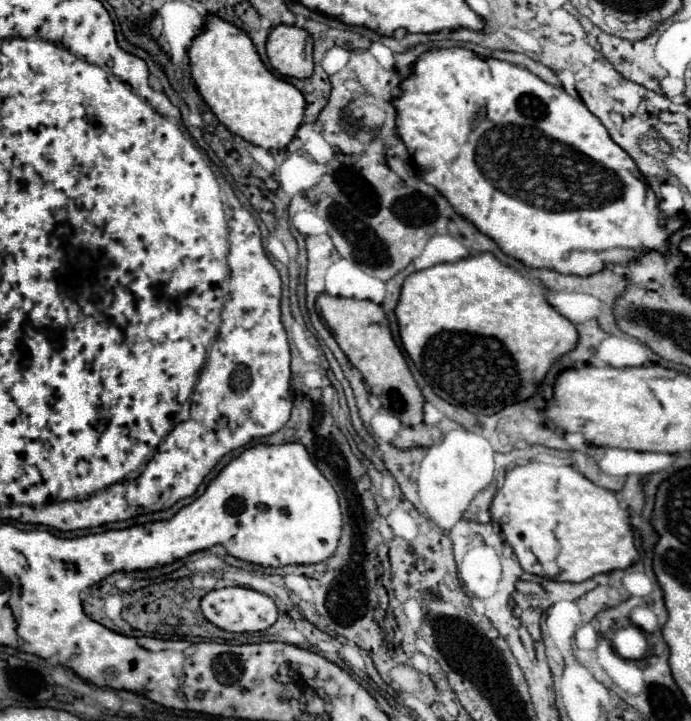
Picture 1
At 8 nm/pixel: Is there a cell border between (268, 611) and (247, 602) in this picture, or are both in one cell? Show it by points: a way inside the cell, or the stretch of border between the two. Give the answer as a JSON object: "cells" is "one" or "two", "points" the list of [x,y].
{"cells":"one","points":[[258,601]]}

